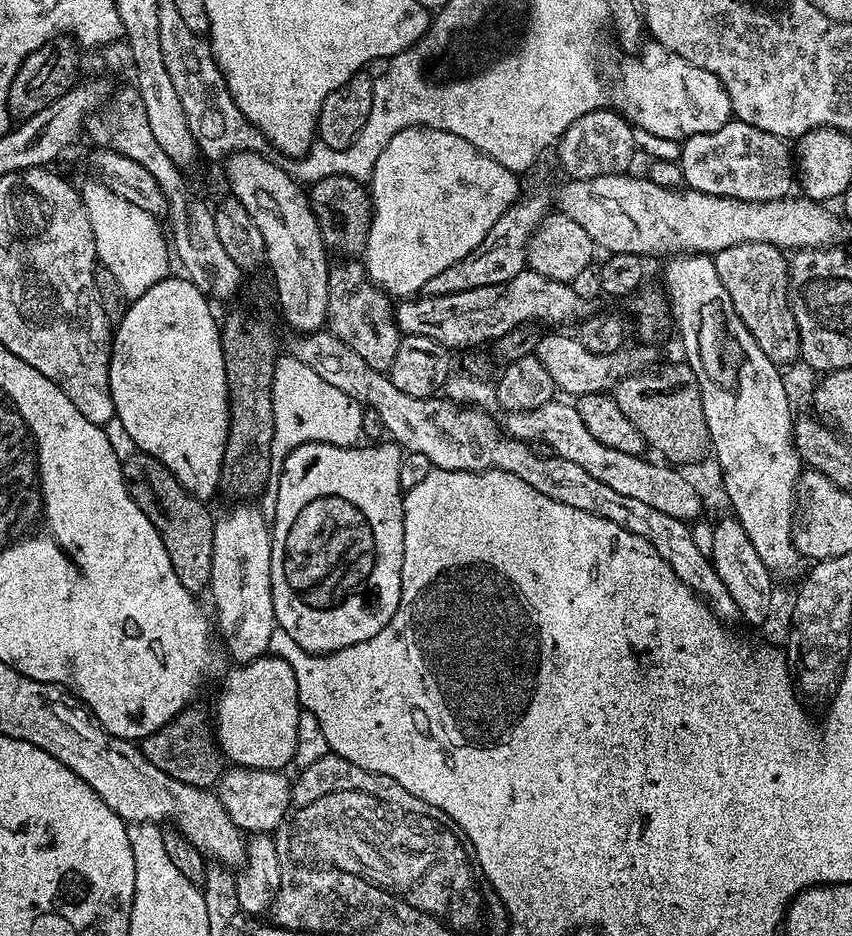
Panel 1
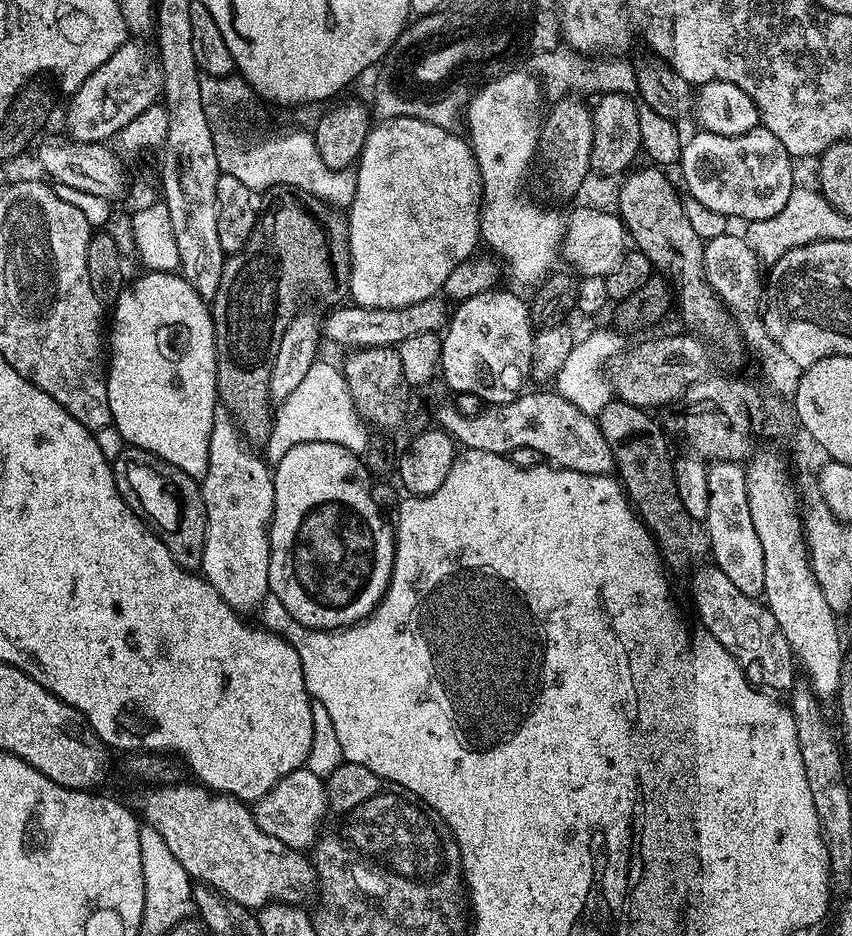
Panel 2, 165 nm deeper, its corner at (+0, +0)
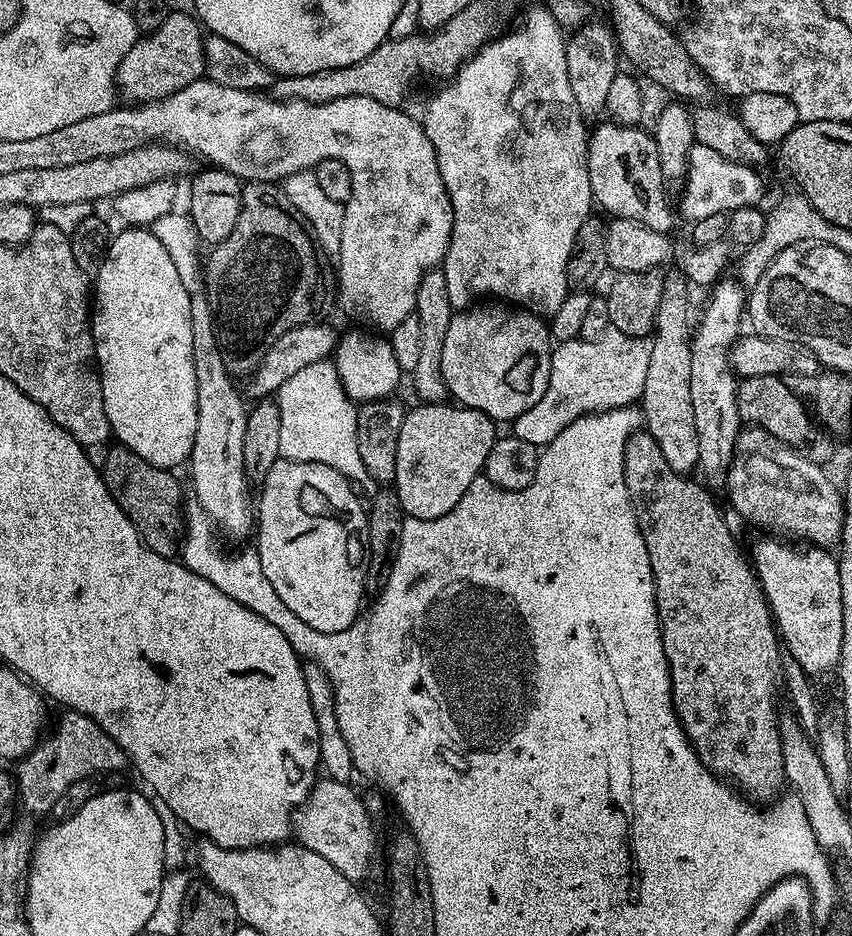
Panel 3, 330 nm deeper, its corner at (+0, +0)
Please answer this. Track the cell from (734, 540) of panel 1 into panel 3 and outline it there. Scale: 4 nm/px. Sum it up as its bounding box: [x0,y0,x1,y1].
[690,279,746,485]

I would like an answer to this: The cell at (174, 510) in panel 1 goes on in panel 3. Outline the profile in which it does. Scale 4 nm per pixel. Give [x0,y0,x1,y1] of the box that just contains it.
[102,446,186,557]

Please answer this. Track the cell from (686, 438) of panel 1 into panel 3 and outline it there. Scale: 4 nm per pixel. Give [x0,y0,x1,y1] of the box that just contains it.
[736,376,836,466]

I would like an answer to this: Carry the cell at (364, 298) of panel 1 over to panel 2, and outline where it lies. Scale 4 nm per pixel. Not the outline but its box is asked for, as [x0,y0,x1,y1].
[342,348,414,429]

